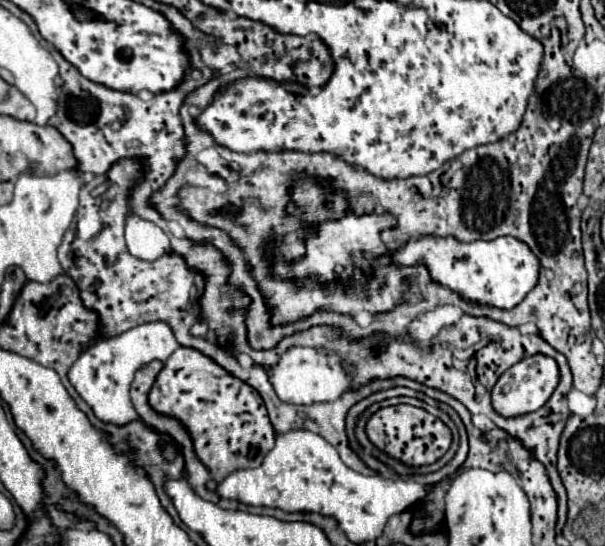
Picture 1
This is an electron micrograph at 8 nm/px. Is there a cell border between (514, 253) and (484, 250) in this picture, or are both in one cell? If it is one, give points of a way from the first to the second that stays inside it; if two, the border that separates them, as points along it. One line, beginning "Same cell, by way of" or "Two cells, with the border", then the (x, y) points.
Same cell, by way of (499, 250)

